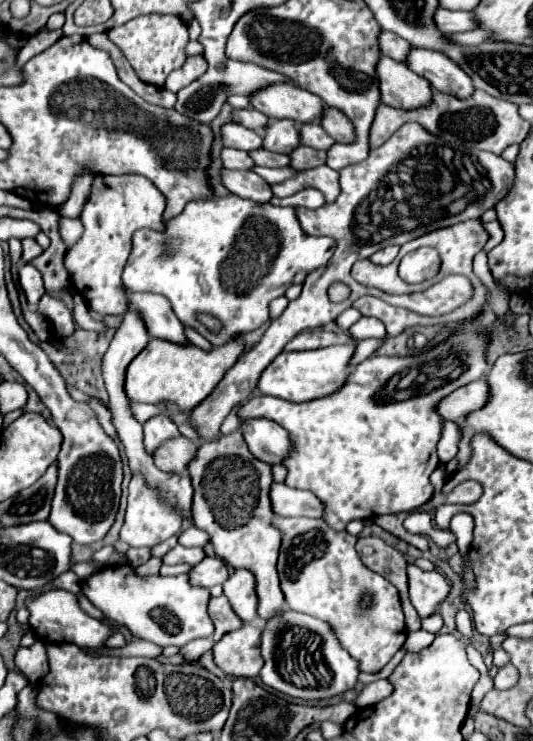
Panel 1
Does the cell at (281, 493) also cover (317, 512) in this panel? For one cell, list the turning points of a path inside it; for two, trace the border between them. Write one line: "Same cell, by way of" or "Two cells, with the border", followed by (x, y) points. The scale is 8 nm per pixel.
Same cell, by way of (297, 505)

